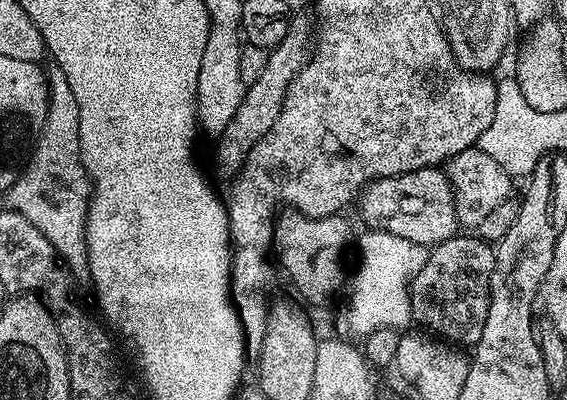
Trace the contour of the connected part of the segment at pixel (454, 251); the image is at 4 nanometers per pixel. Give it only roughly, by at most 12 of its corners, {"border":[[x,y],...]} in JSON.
{"border":[[473,234],[432,247],[408,291],[412,321],[474,346],[494,247]]}

